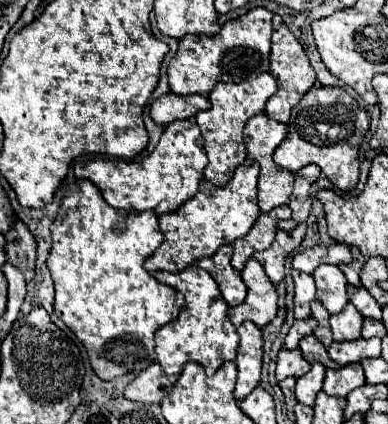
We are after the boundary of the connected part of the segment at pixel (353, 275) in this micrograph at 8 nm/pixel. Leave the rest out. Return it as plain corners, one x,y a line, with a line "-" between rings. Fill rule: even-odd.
352,248
352,258
354,258
352,264
342,264
340,270
344,272
348,284
352,284
352,286
360,286
360,270
362,270
366,258
362,256
362,252
360,252
358,248

